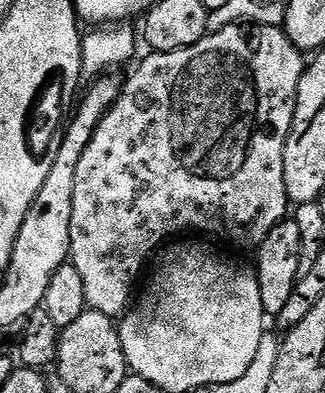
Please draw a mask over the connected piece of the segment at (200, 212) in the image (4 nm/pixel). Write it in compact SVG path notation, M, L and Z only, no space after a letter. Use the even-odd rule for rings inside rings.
M235 23L226 29L205 35L186 49L178 49L170 53L158 51L145 56L140 64L139 62L135 64L136 72L129 79L123 80L118 101L101 117L98 129L90 145L86 145L86 153L82 153L82 161L78 161L78 169L74 173L74 209L70 217L68 258L74 269L78 269L78 277L82 277L82 289L86 289L89 308L113 317L123 316L133 302L132 290L140 279L140 270L144 266L145 268L149 266L150 260L165 246L166 241L183 236L180 235L183 231L221 235L222 238L229 239L240 247L256 249L266 237L266 233L270 233L274 225L278 225L290 215L284 176L284 150L294 121L296 94L300 79L304 75L306 59L288 40L287 33L280 27L267 27L261 23L251 25Z

